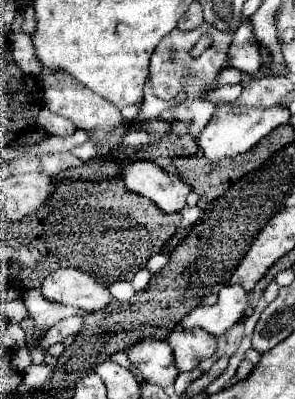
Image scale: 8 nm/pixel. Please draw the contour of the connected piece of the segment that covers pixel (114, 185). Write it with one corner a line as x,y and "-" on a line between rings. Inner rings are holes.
119,177
107,181
69,181
53,187
53,199
49,199
45,211
37,217
37,231
35,231
35,249
41,253
41,277
45,279
59,267
81,267
85,273
93,273
97,281
103,285
111,285
115,281
131,281
133,275
145,267
151,255
159,253
163,245
175,235
179,227
181,215
179,213
163,213
153,201
129,193

